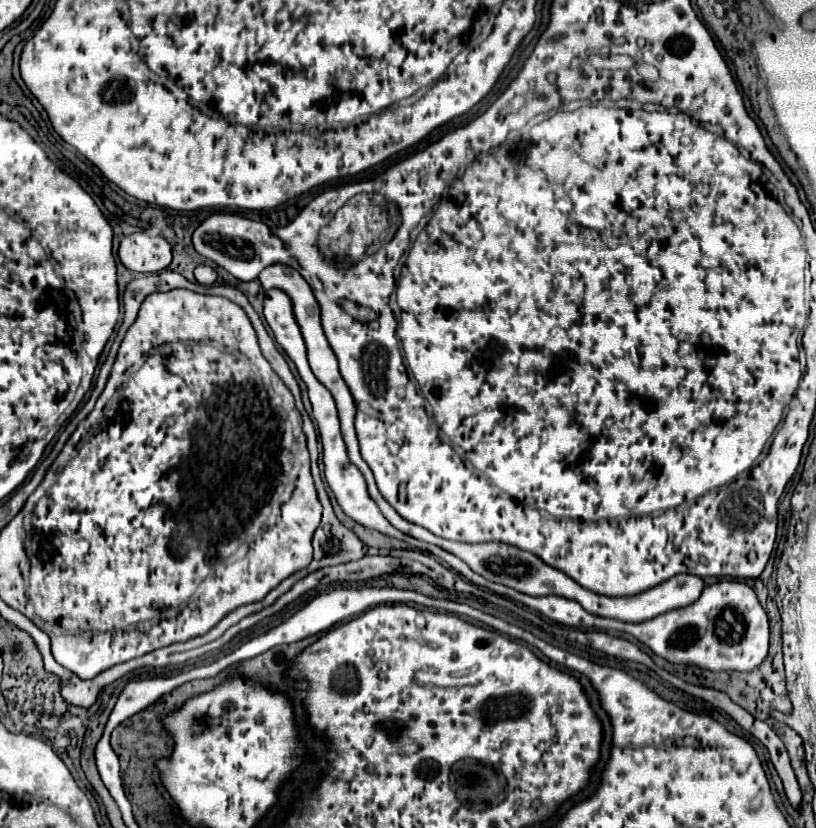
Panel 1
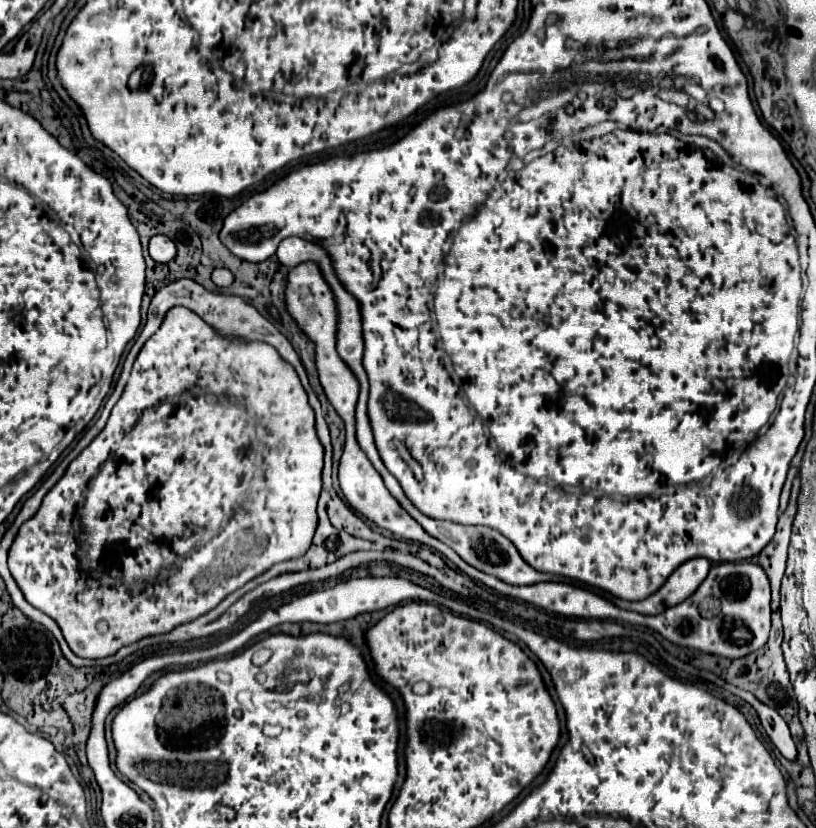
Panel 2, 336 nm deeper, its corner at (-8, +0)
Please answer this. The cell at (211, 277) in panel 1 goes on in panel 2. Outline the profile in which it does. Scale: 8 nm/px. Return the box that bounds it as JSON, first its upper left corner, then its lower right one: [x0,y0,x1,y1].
[212,269,234,287]

